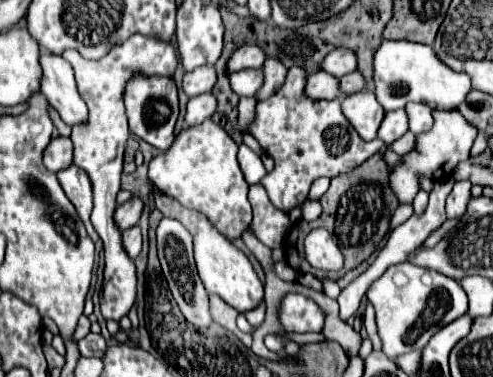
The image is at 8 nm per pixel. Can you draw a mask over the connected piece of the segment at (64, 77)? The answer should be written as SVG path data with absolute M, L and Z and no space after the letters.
M41 53L41 69L43 69L41 93L59 111L61 119L69 127L87 123L89 111L77 91L71 65L59 55Z

